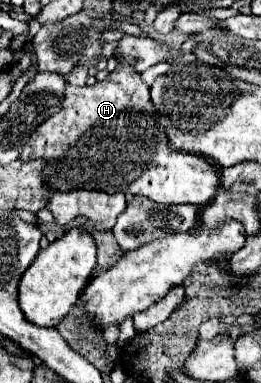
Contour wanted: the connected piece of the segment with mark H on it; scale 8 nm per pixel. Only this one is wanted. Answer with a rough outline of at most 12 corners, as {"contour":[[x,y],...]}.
{"contour":[[119,58],[67,84],[19,158],[59,192],[209,204],[203,156],[173,152],[149,88]]}

